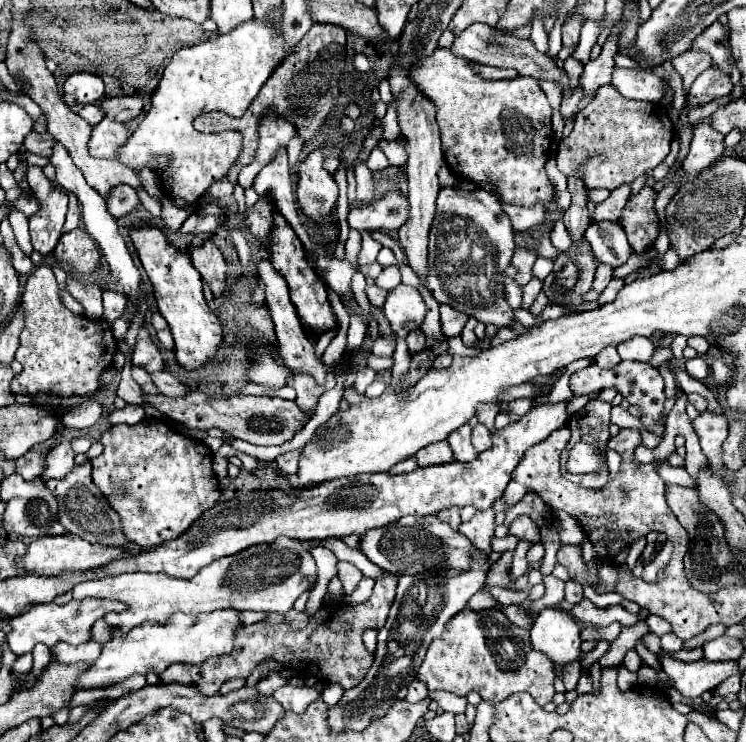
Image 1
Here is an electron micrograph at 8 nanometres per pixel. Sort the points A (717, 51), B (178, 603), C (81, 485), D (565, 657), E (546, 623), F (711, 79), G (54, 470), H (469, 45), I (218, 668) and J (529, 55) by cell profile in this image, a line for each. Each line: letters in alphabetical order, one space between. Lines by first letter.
A
B
C
D E
F
G
H J
I

